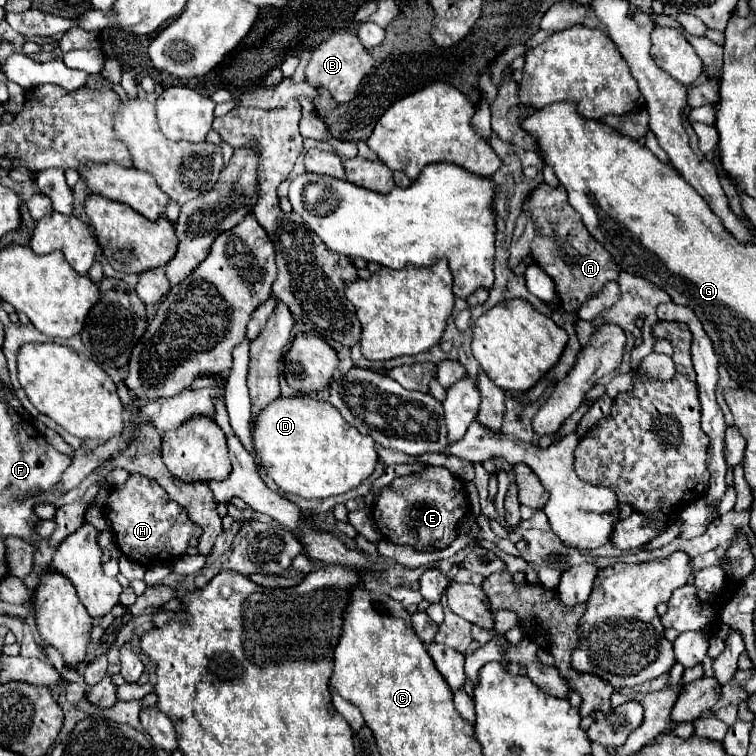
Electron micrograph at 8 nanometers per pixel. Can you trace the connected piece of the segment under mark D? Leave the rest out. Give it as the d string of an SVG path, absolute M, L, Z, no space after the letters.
M278 397L258 415L256 421L250 423L250 427L256 453L276 485L304 499L326 499L356 489L374 473L378 463L374 439L370 439L370 435L362 435L358 429L346 423L338 409L334 409L328 401L316 401L312 397Z

